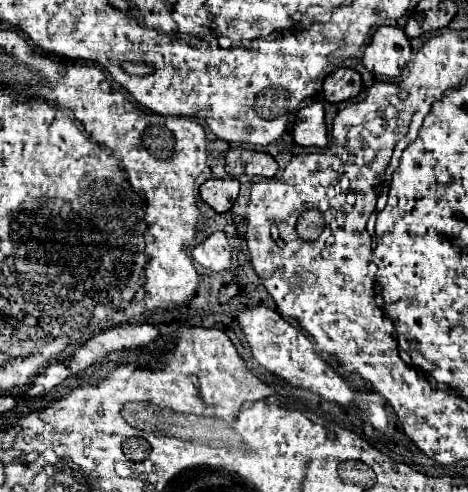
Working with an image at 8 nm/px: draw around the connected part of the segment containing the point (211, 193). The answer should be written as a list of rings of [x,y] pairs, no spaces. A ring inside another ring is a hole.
[[[233,177],[227,179],[209,179],[199,187],[201,199],[213,207],[217,213],[225,213],[233,207],[237,193],[239,193],[239,181]]]

